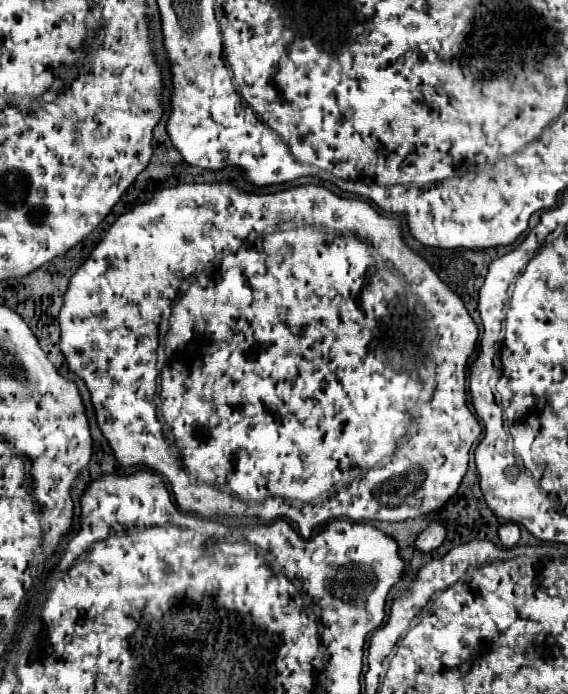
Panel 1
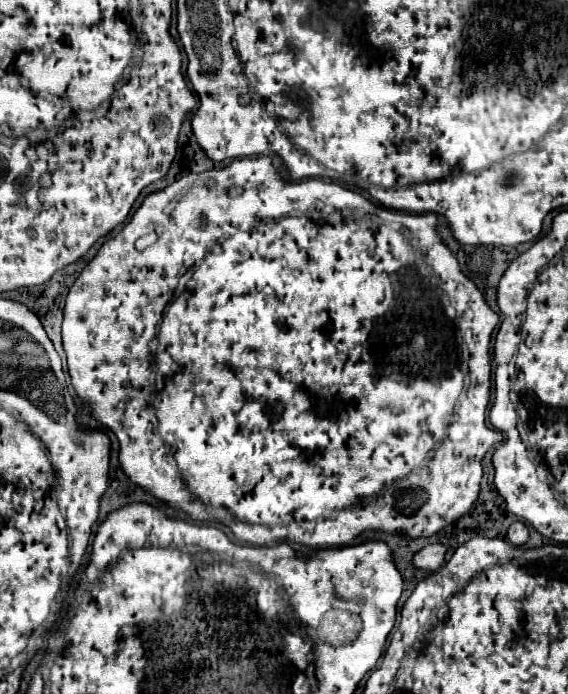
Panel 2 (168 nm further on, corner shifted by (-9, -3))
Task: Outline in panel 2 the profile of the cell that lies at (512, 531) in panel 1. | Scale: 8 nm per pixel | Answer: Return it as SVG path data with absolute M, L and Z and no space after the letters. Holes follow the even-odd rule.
M515 521L515 523L509 527L509 533L507 533L507 537L509 537L509 541L511 541L513 545L523 545L523 543L527 541L527 537L529 537L525 523L521 523L521 521Z

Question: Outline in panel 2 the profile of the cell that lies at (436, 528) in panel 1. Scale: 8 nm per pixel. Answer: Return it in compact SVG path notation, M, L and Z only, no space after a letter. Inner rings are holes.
M435 543L435 545L425 545L421 551L413 555L413 565L423 571L437 571L445 561L445 547Z

